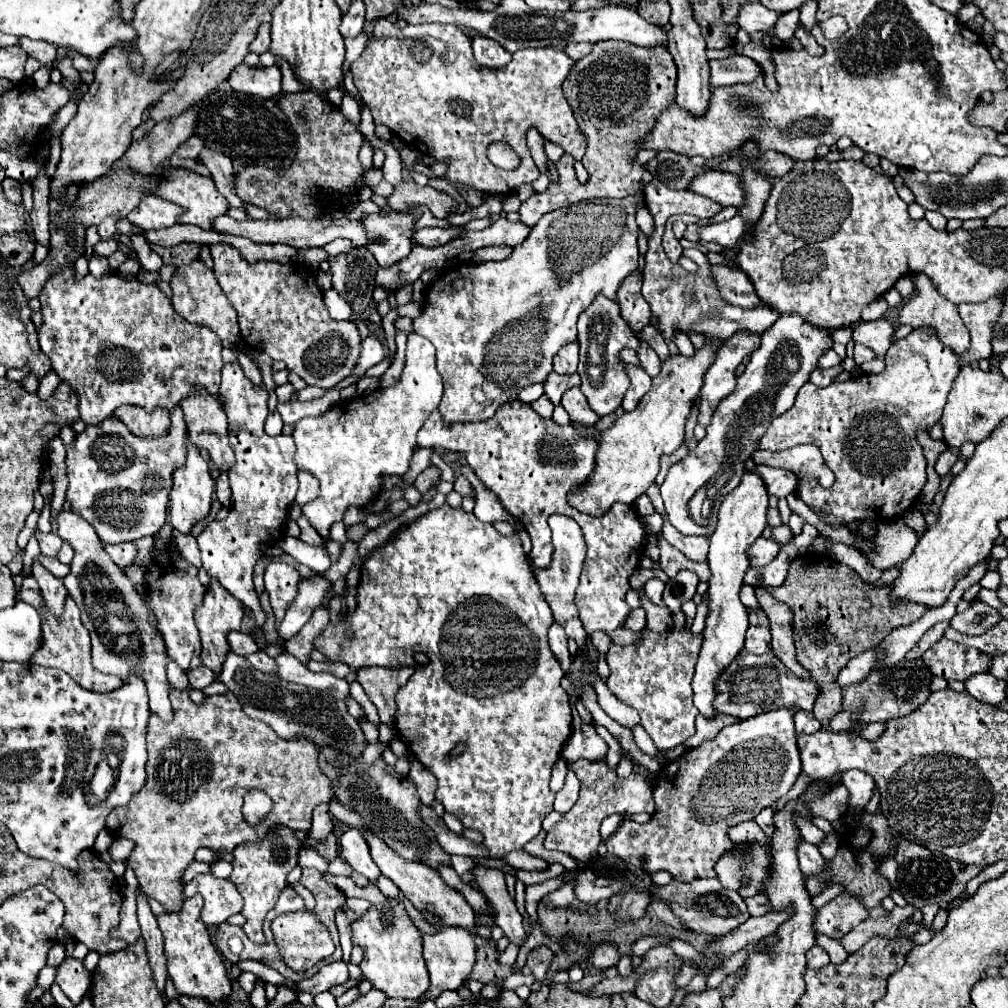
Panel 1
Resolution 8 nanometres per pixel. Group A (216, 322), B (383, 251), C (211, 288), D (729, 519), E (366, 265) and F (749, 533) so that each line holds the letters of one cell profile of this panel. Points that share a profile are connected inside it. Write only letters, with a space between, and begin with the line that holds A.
A C
B
D F
E

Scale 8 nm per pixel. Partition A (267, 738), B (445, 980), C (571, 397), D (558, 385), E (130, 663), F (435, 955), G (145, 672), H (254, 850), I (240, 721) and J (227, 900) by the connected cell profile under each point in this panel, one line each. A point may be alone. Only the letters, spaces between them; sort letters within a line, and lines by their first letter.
A I
B F
C
D
E G
H
J

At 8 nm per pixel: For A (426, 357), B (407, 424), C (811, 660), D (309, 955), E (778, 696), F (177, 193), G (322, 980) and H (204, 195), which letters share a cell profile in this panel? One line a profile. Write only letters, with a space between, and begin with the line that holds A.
A B
C
D
E
F H
G

